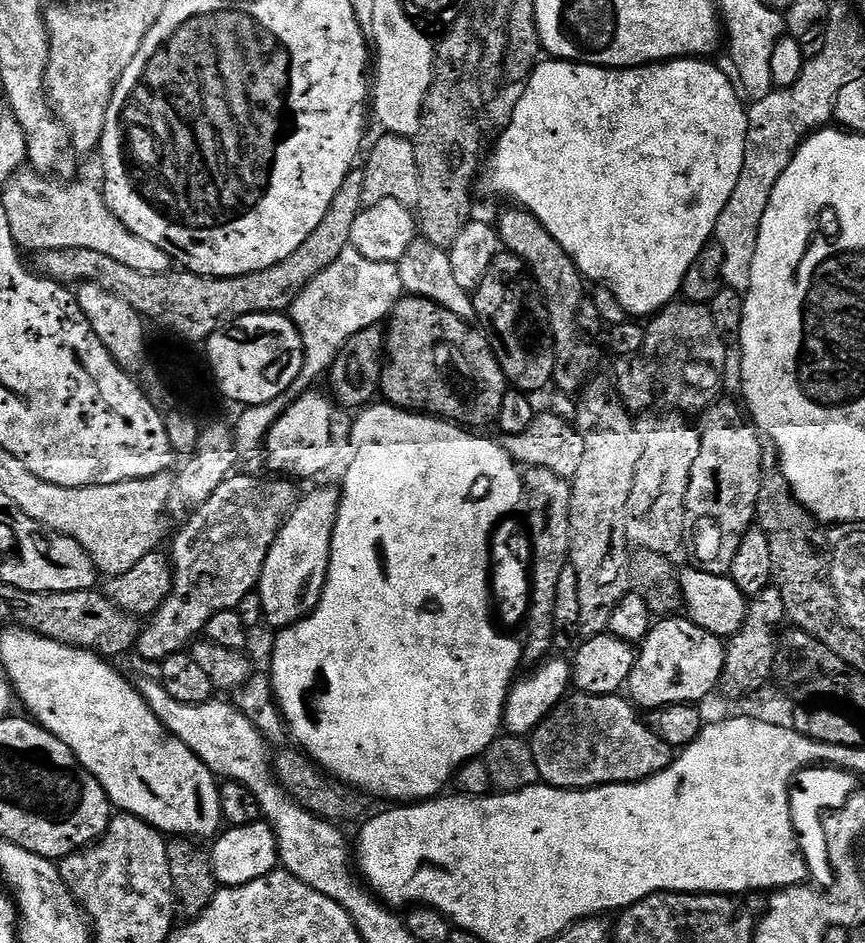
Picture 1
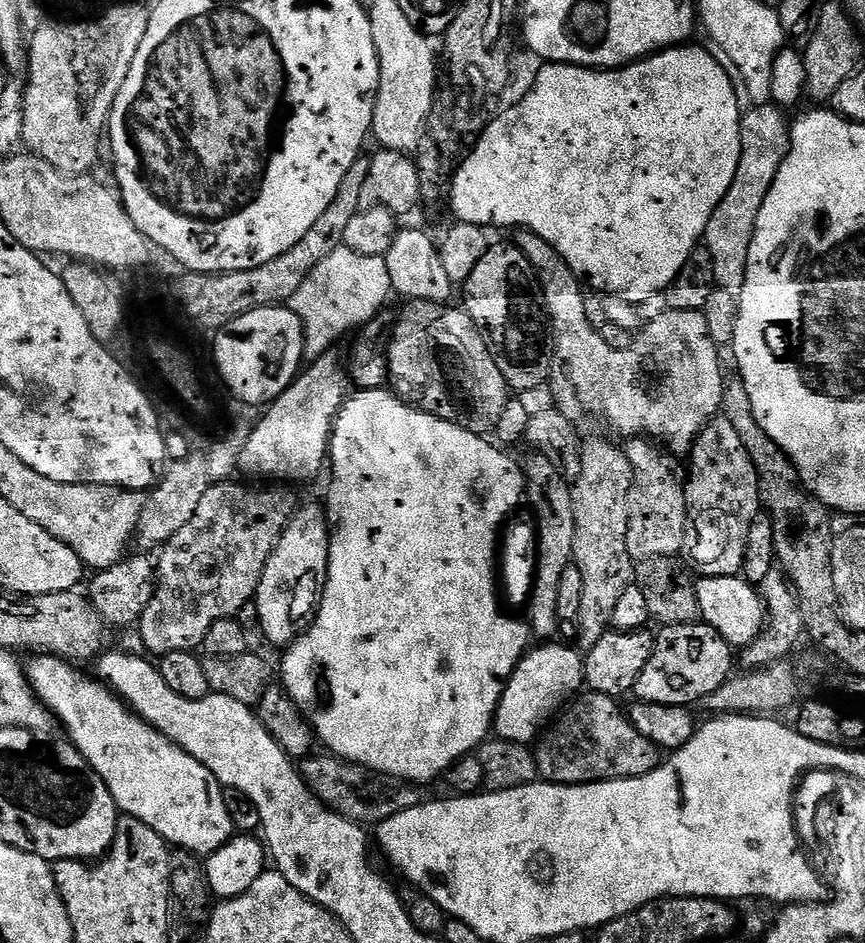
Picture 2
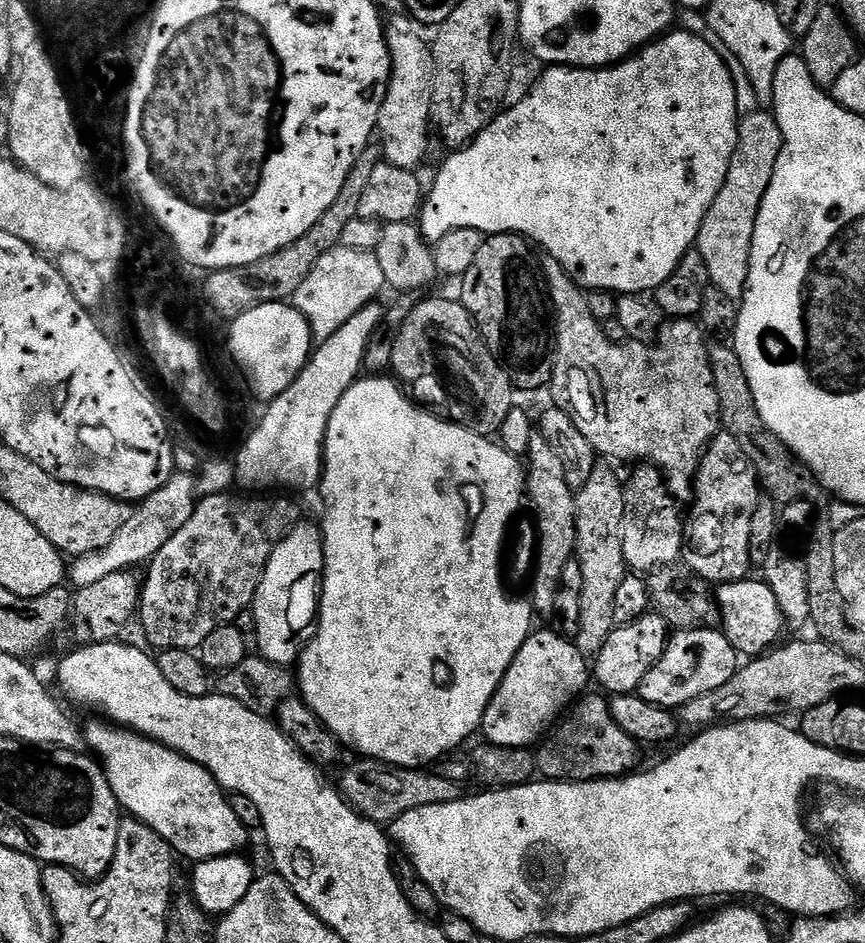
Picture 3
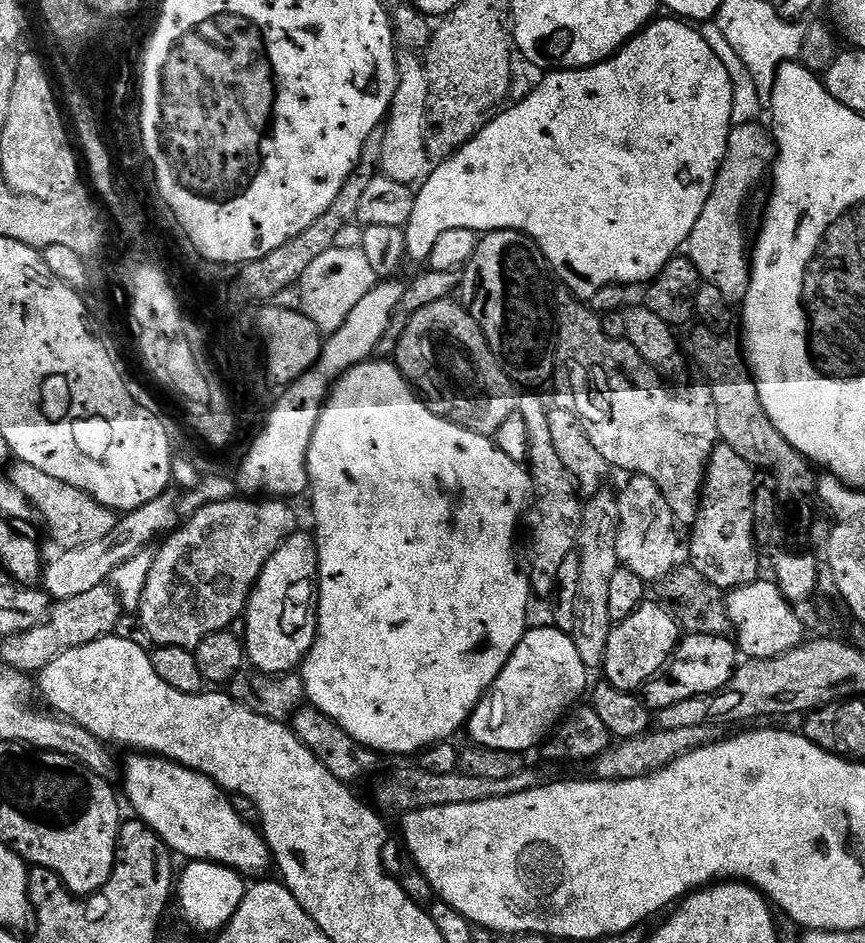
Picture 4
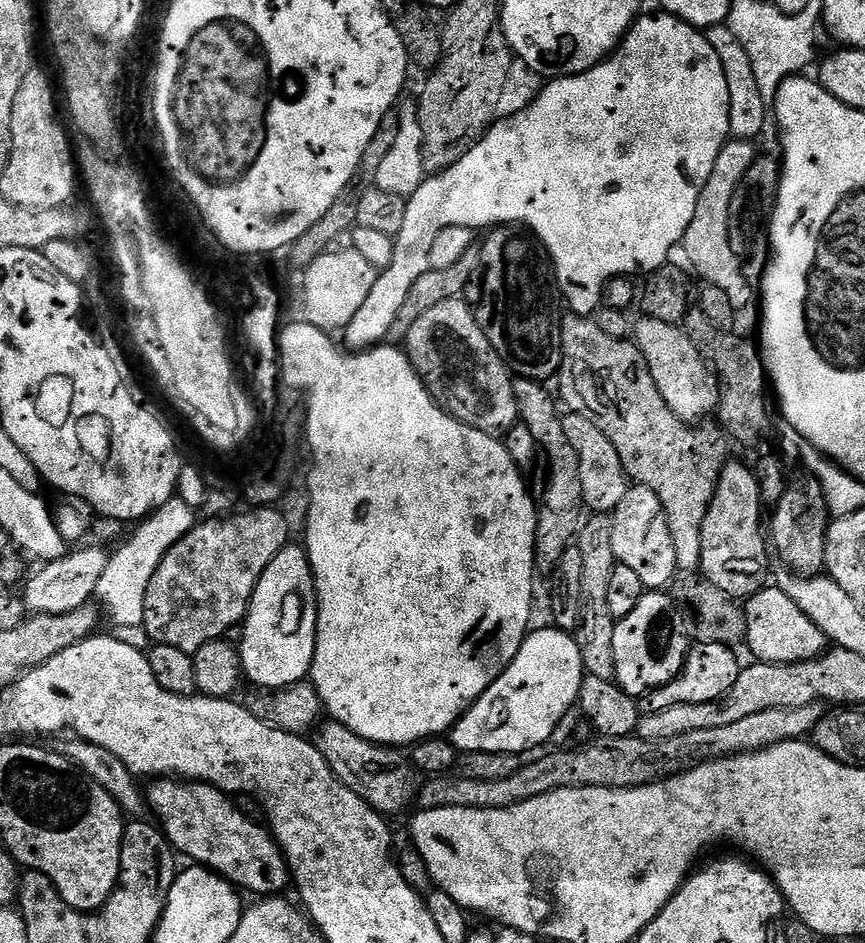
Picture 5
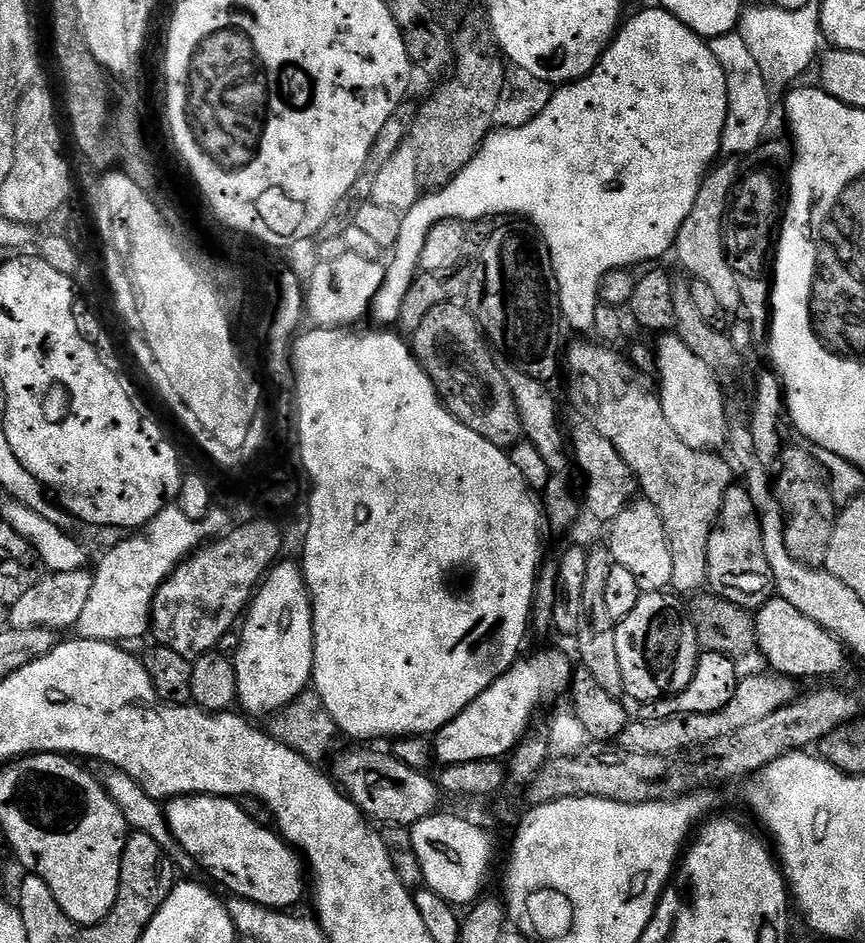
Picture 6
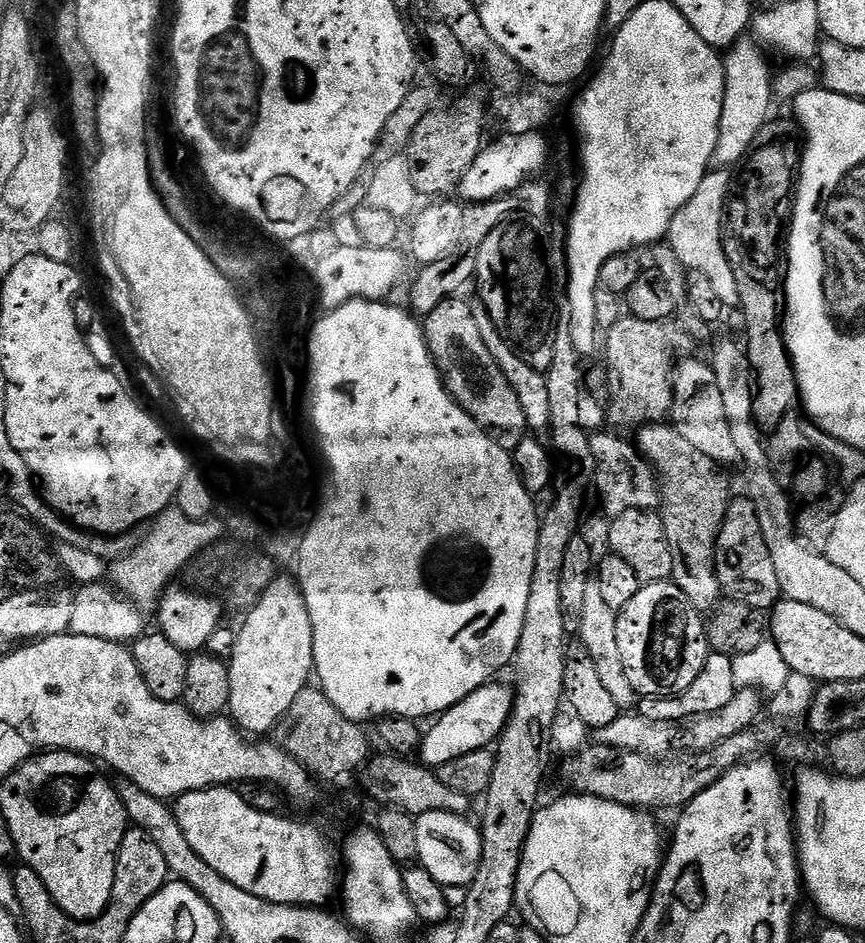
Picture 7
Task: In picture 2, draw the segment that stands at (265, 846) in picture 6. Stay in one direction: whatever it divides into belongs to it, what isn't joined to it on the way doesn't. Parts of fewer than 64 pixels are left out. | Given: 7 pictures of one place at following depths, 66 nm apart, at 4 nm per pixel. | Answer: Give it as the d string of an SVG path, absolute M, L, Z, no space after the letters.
M33 655L26 664L28 683L36 691L36 697L48 707L49 712L68 731L67 739L76 745L77 750L96 773L99 783L105 784L107 795L123 815L133 816L146 826L150 826L163 840L177 849L193 854L211 854L219 850L227 840L231 840L234 829L230 814L226 814L224 788L216 776L198 762L186 750L182 750L170 737L158 729L151 728L142 717L131 711L127 704L108 687L107 684L91 675L83 676L79 667L59 656Z

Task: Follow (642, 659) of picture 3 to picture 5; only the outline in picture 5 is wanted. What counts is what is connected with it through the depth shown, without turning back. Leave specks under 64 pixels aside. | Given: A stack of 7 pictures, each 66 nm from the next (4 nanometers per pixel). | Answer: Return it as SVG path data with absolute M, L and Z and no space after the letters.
M648 590L630 614L615 621L615 683L628 696L646 696L655 688L666 686L684 668L690 647L689 625L680 613L681 609L667 591Z

